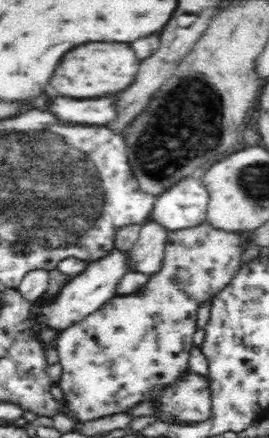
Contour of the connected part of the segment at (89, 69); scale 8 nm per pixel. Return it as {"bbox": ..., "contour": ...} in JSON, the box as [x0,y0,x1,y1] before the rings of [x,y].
{"bbox":[51,42,141,98],"contour":[[[125,42],[85,44],[85,46],[79,46],[79,48],[67,52],[67,56],[63,58],[63,64],[59,64],[59,68],[55,70],[51,84],[61,96],[69,96],[69,98],[111,96],[111,94],[127,88],[127,84],[131,84],[131,80],[139,72],[139,64],[141,64],[141,60],[137,58],[135,50]]]}

